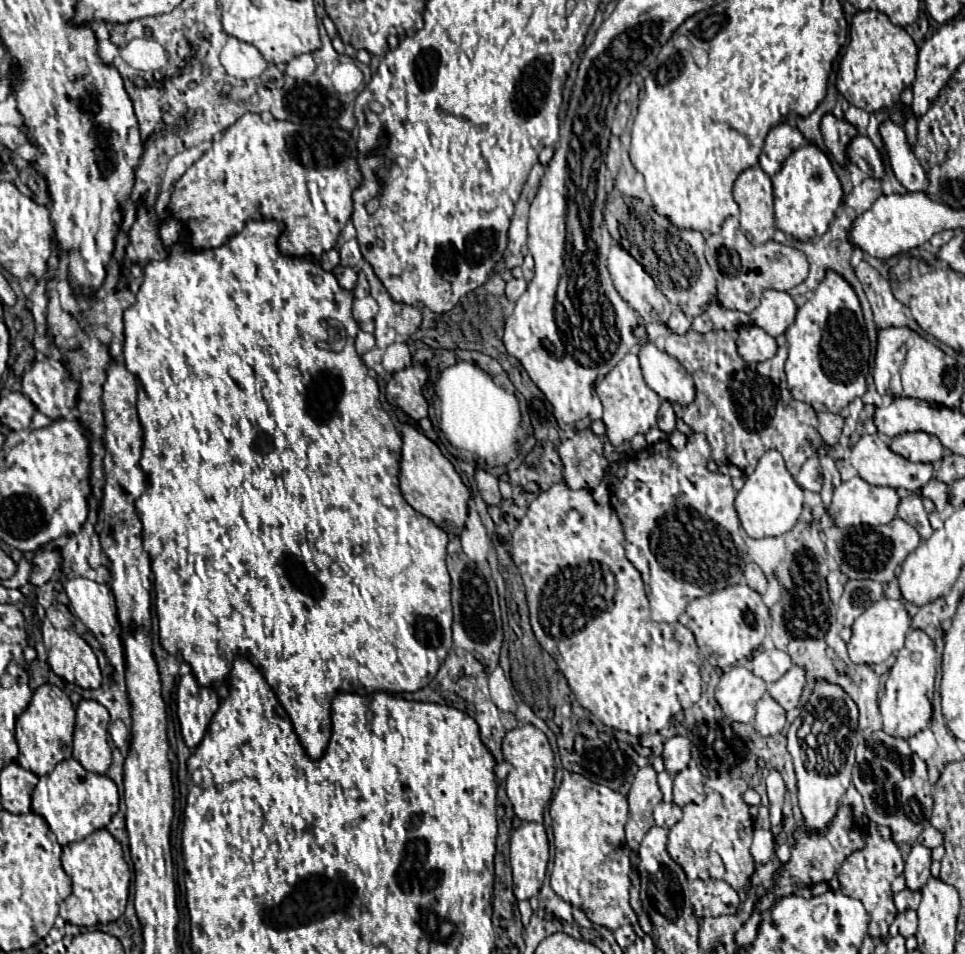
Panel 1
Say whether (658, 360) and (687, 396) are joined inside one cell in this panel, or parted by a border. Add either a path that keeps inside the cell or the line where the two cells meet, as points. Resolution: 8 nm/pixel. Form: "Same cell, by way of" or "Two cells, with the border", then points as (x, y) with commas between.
Same cell, by way of (687, 394)

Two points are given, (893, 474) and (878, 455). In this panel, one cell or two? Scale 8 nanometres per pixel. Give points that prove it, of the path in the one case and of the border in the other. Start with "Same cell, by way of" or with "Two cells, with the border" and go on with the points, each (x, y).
Same cell, by way of (883, 465)

